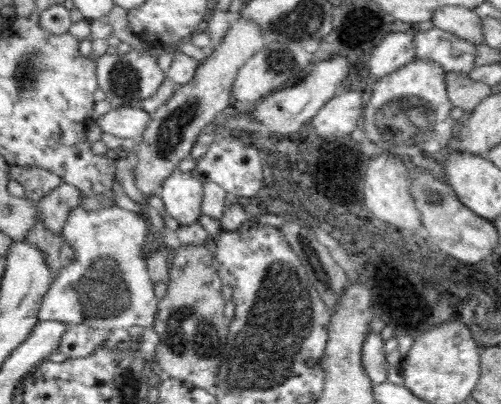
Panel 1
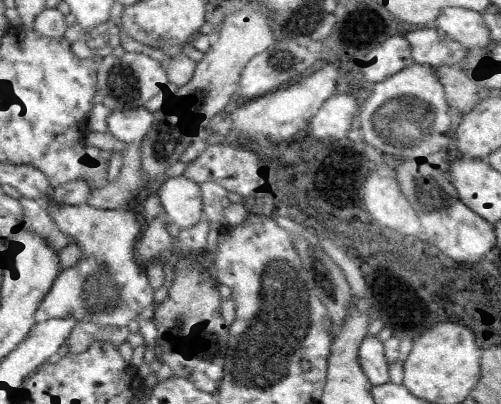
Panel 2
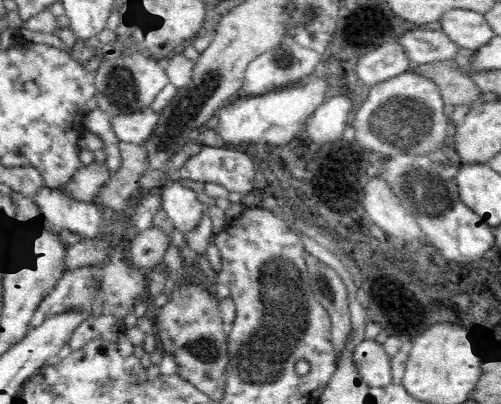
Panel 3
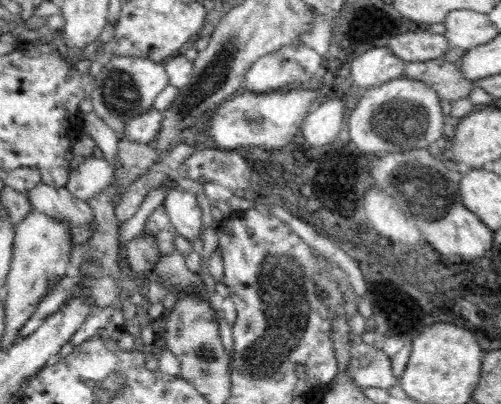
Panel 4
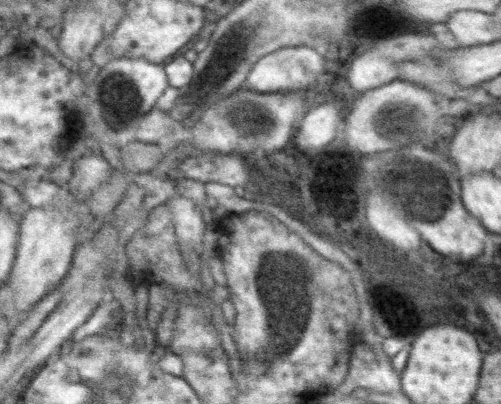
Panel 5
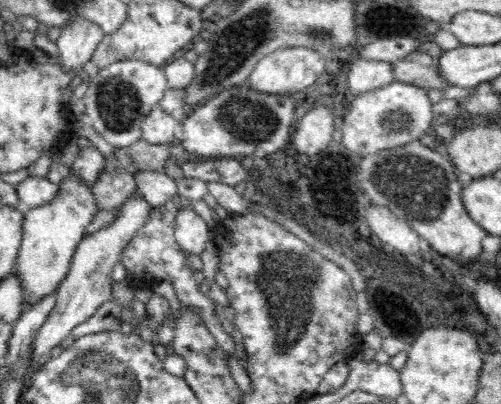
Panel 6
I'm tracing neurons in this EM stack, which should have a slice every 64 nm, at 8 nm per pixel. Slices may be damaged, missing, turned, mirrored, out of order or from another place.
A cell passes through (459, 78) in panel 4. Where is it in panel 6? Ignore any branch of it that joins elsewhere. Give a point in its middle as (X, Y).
(419, 70)

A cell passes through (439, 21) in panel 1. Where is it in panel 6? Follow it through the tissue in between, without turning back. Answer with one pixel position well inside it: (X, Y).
(473, 28)

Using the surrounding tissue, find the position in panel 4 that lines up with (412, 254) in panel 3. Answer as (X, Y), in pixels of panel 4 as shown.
(412, 254)

